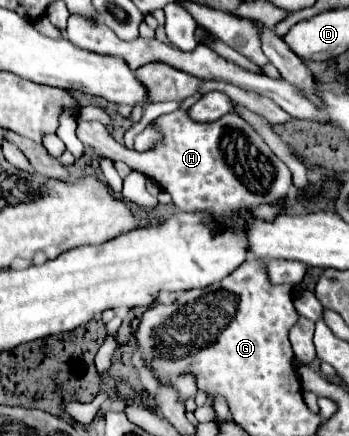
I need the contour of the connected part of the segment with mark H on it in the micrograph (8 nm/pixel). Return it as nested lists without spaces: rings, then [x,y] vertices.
[[[175,110],[171,114],[159,116],[157,120],[153,120],[153,124],[155,128],[159,124],[157,130],[161,132],[161,138],[147,152],[125,152],[125,148],[109,136],[101,122],[79,122],[77,136],[85,146],[95,148],[99,154],[109,156],[111,160],[121,160],[129,164],[133,170],[139,170],[141,174],[157,182],[161,190],[171,194],[171,202],[179,212],[209,212],[217,216],[235,216],[239,212],[249,212],[261,204],[279,206],[293,186],[289,168],[269,150],[269,146],[253,130],[253,126],[235,112],[229,112],[215,122],[203,124],[187,118],[185,110]]]

